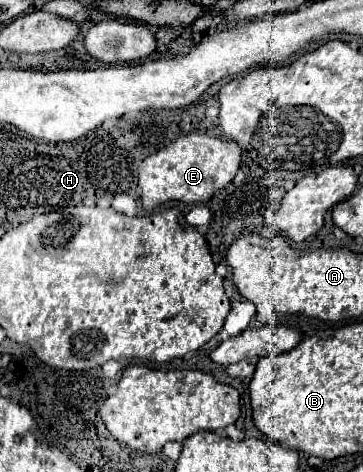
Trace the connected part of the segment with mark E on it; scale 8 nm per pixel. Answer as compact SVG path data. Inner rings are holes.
M207 134L181 136L139 164L141 204L151 212L171 200L185 204L207 202L219 188L225 188L235 178L239 164L241 148L231 140L211 138Z

